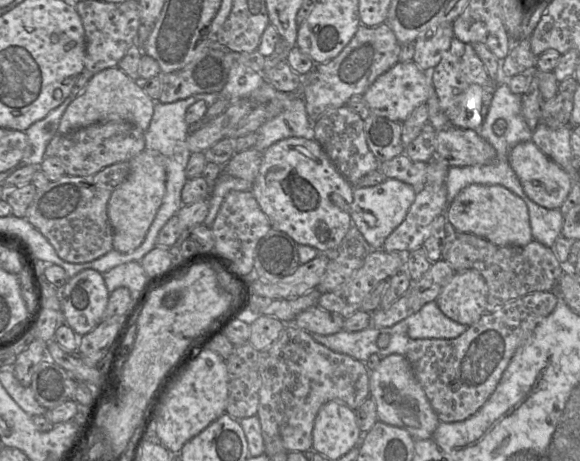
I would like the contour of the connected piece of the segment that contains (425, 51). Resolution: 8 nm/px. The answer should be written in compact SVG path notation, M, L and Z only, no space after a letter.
M452 22L441 23L430 38L418 36L414 41L413 61L423 71L431 71L449 49L454 37Z

